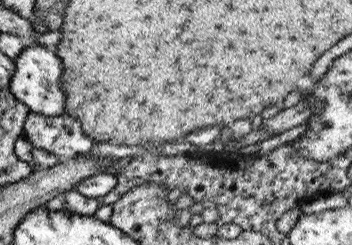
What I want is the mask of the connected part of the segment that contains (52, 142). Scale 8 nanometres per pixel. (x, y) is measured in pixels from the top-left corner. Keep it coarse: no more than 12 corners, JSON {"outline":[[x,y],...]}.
{"outline":[[29,111],[21,136],[60,158],[88,153],[92,137],[68,114]]}

